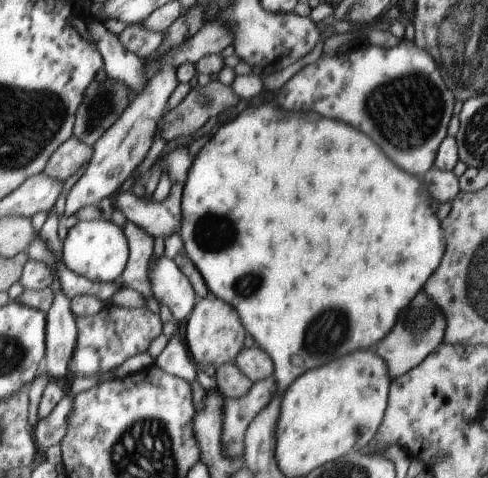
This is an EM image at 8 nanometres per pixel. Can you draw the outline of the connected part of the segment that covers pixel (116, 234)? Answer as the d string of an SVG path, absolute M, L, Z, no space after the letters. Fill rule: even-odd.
M105 219L79 221L69 230L63 242L65 266L89 280L102 283L120 281L126 271L131 254L123 228Z

